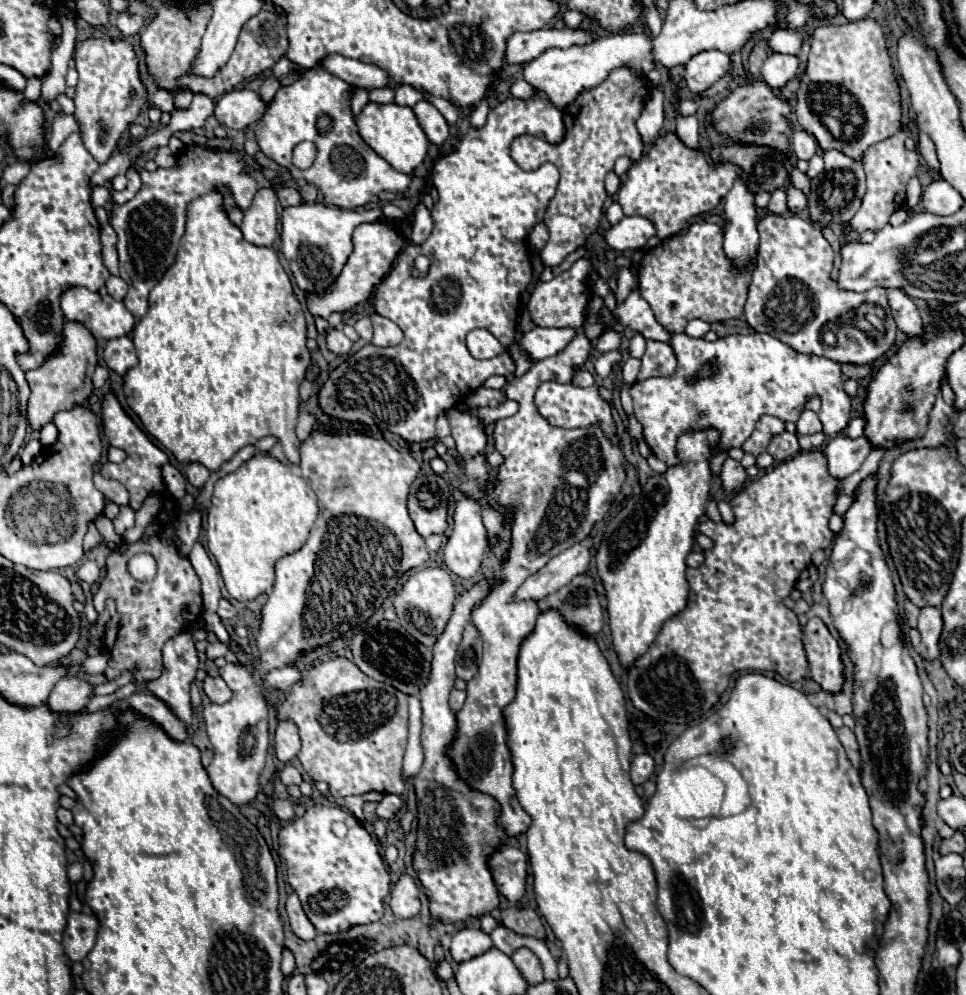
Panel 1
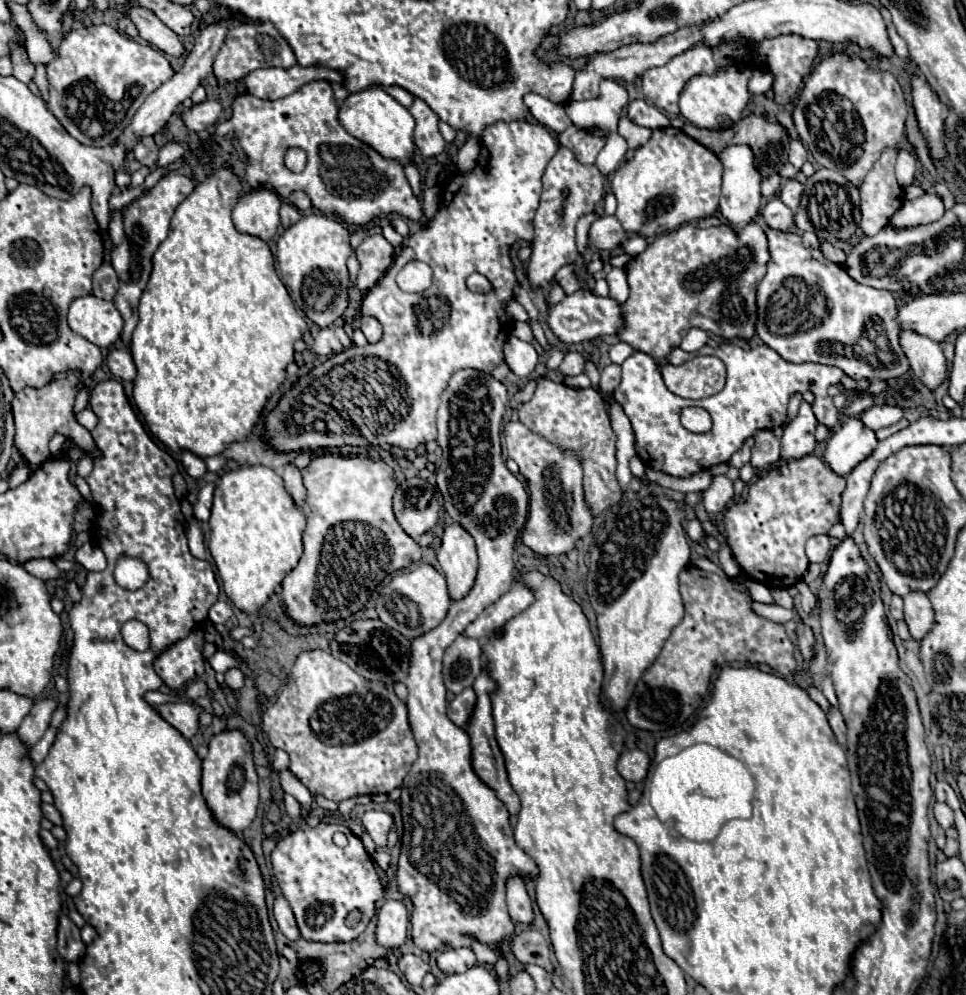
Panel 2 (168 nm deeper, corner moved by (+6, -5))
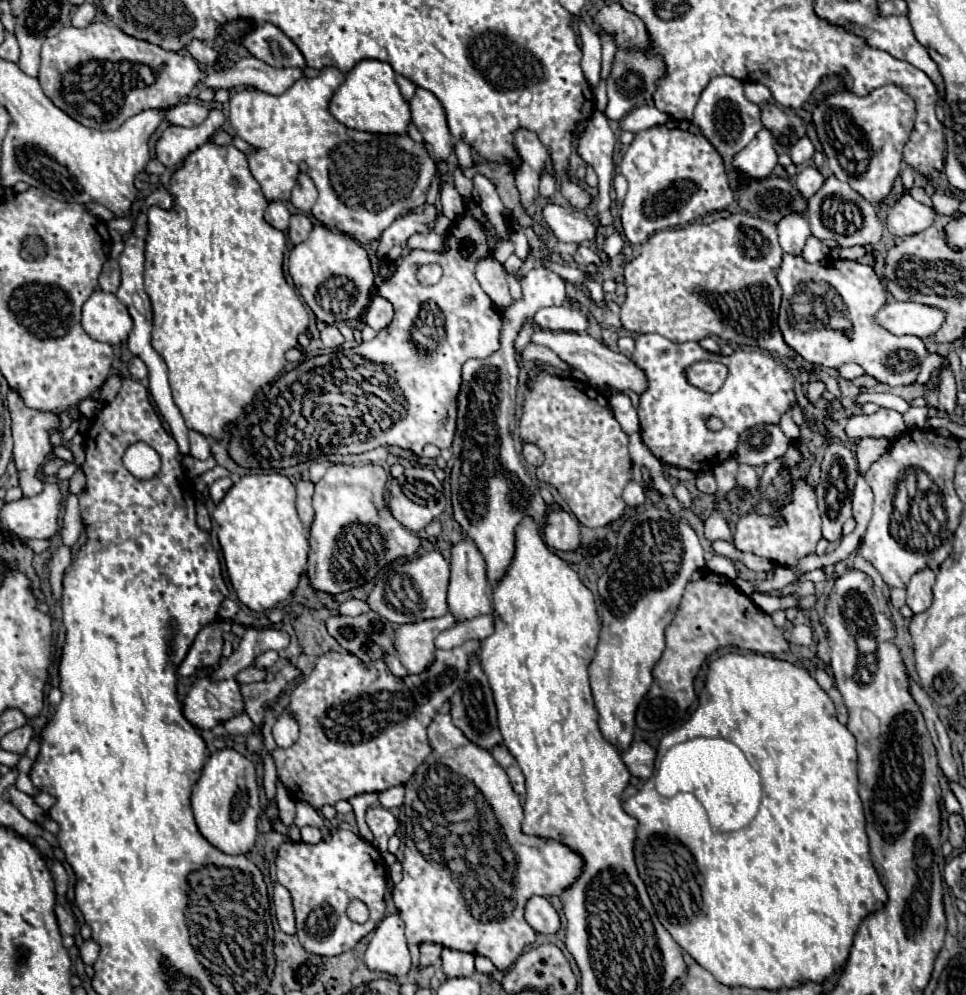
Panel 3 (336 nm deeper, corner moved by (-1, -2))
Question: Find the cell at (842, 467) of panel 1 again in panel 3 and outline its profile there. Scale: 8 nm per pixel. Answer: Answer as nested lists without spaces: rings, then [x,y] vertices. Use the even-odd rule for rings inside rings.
[[[880,408],[876,414],[856,414],[846,424],[846,434],[850,438],[864,438],[864,436],[888,436],[890,440],[904,434],[906,426],[902,414],[890,408]]]

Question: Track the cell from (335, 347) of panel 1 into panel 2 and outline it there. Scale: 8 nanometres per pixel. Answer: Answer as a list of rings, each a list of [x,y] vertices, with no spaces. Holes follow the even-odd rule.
[[[325,327],[325,329],[321,329],[321,331],[317,333],[313,351],[319,353],[319,355],[327,355],[327,357],[329,357],[329,355],[335,355],[335,353],[341,353],[341,351],[343,351],[343,345],[341,345],[341,341],[335,337],[333,329]]]

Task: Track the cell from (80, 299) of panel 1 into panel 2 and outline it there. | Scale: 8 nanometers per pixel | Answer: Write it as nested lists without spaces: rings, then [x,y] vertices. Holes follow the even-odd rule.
[[[95,295],[75,299],[69,307],[67,321],[77,335],[97,347],[111,347],[123,331],[123,317],[115,305]]]

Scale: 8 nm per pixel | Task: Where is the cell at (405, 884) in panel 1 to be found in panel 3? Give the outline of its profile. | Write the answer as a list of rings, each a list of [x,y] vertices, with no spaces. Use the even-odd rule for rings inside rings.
[[[390,914],[378,924],[376,932],[368,942],[364,964],[372,972],[384,972],[388,976],[402,978],[410,972],[410,952],[398,914]]]

